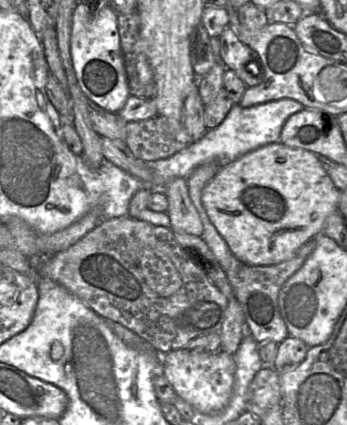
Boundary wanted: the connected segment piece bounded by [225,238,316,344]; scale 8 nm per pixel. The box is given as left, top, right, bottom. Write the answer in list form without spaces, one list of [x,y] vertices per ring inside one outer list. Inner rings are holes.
[[[311,238],[289,260],[268,266],[247,265],[233,256],[229,268],[225,271],[226,277],[245,314],[249,333],[257,343],[273,341],[279,344],[288,337],[288,329],[278,305],[279,292],[285,282],[302,267],[315,247],[316,238]]]

